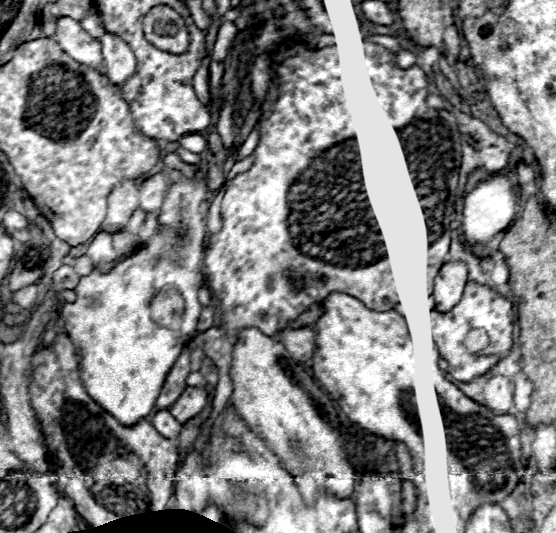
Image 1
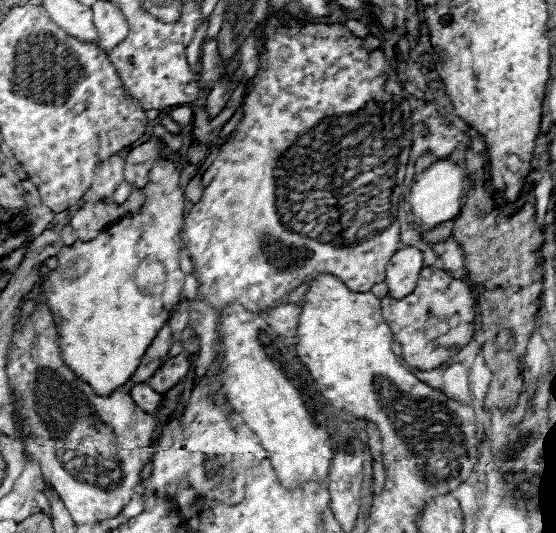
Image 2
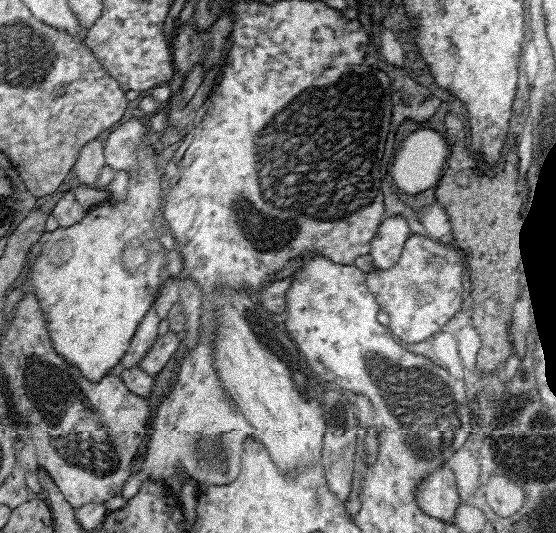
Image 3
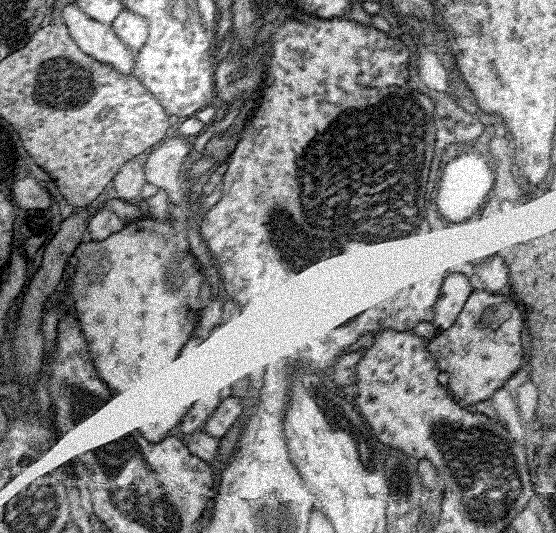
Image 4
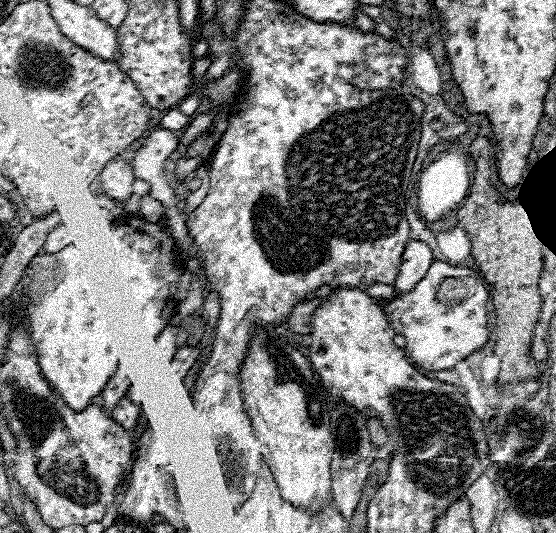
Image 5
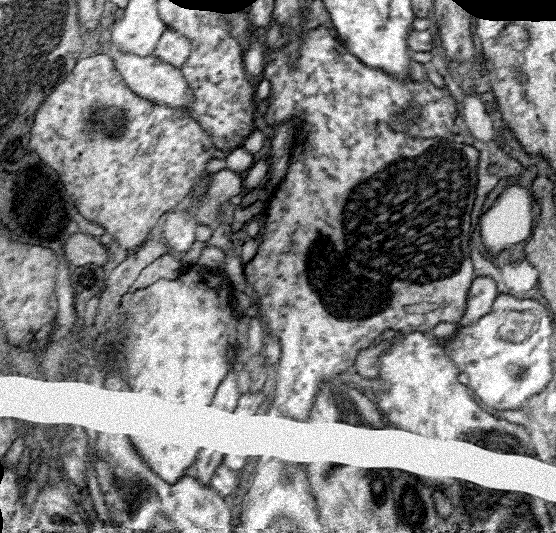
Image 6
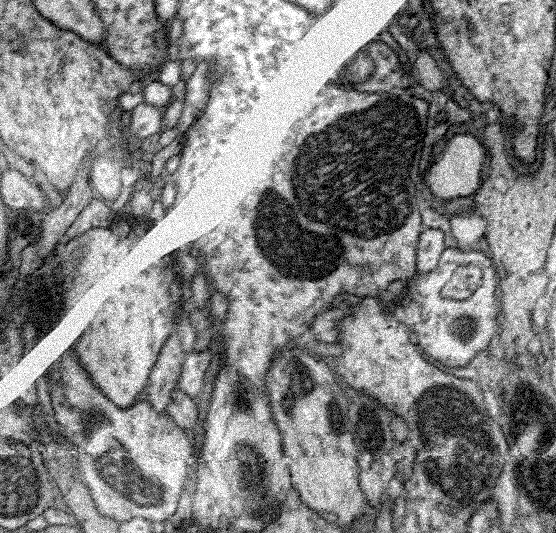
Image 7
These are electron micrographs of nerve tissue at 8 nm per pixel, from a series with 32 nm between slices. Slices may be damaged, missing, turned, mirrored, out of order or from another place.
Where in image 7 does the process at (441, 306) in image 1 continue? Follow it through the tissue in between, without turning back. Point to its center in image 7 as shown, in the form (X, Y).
(431, 245)

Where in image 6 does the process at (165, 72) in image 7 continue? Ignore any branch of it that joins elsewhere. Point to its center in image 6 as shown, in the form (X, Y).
(253, 144)

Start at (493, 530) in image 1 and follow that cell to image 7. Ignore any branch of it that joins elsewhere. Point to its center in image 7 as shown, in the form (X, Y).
(484, 531)

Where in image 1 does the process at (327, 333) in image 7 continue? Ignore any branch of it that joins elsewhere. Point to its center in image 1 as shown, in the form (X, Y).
(300, 342)

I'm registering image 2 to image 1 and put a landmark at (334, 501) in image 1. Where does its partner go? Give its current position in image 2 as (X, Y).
(310, 479)

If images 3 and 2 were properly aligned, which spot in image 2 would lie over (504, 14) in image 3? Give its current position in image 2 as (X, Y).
(530, 47)

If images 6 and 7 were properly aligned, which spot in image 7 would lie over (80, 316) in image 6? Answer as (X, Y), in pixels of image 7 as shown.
(14, 263)

